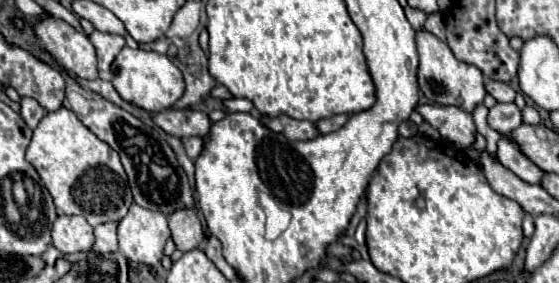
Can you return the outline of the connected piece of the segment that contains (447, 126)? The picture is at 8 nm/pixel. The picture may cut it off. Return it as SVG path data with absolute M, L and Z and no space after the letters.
M417 104L417 112L429 122L447 144L461 150L467 148L475 140L475 124L473 116L455 108L455 106L439 106L439 104Z

